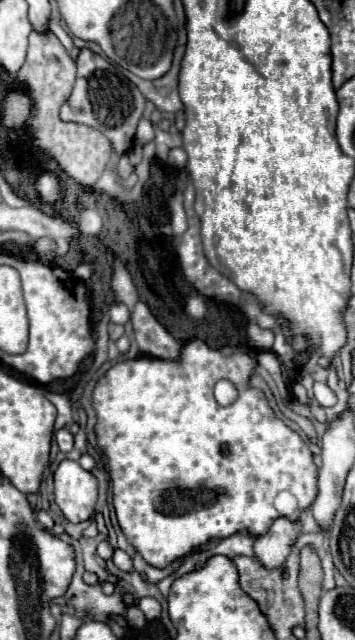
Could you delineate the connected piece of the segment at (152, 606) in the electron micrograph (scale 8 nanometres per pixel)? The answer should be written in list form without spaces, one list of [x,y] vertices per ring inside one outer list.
[[[139,598],[137,606],[141,608],[141,612],[145,614],[147,620],[155,620],[161,614],[161,604],[155,598]]]

